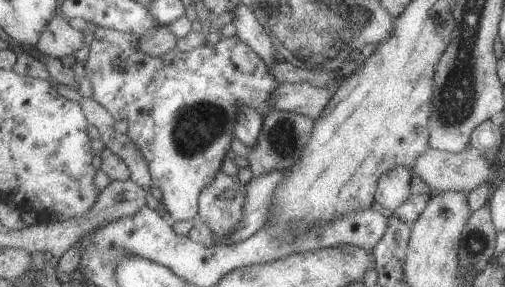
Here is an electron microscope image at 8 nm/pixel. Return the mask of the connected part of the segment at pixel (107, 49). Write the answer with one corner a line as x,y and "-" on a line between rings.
99,27
94,31
95,38
91,44
89,59
84,63
86,74
91,78
94,86
94,96
100,104
103,104
116,116
117,120
128,120
130,131
128,134
136,141
136,144
142,149
144,156
148,159
153,172
154,182
156,186
160,186
164,192
164,204
170,215
176,221
196,220
201,214
201,197
204,189
210,186
219,176
219,172
224,168
224,157
232,150
232,142
236,138
236,127
239,124
239,110
251,106
257,111
268,116
275,108
275,94
279,90
281,82
272,74
271,66
260,56
254,48
252,48
238,34
234,37
222,39
216,46
203,46
191,51
180,52
180,50
170,51
164,57
153,57
146,54
139,48
140,37
134,33
119,31
108,27

